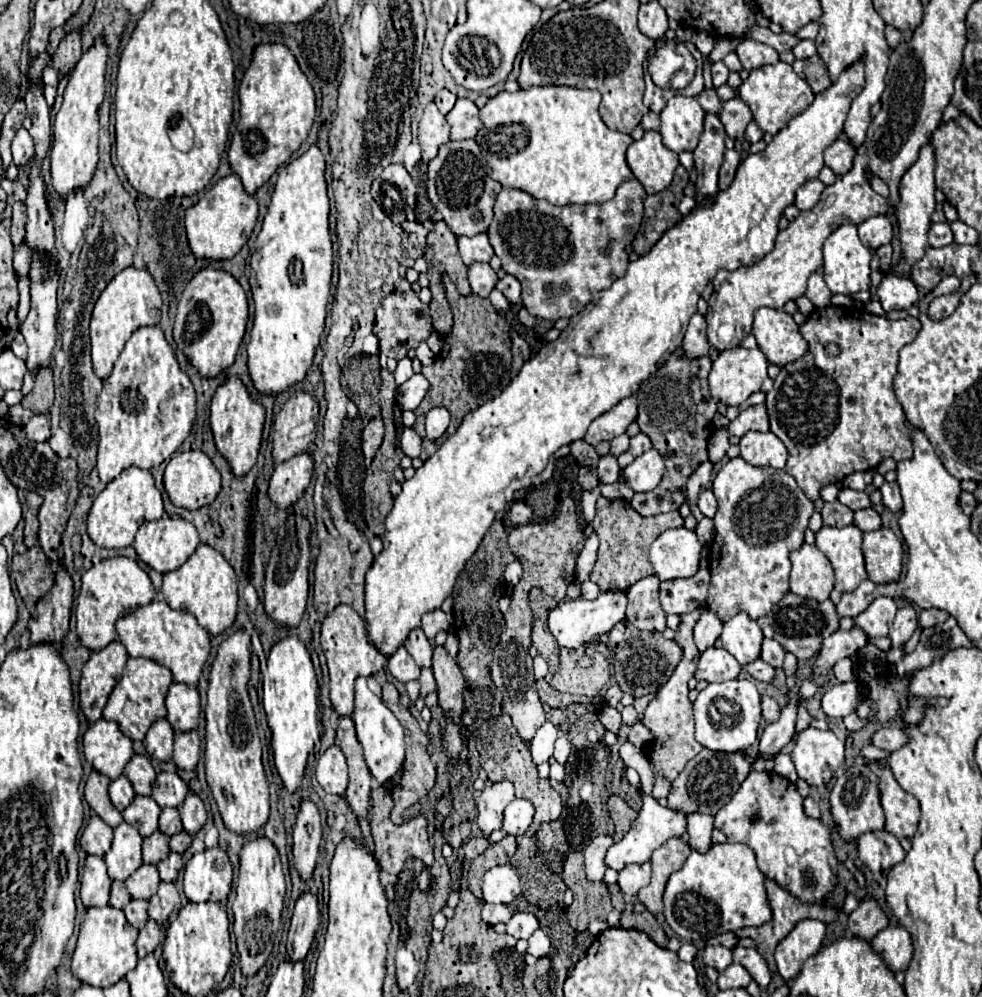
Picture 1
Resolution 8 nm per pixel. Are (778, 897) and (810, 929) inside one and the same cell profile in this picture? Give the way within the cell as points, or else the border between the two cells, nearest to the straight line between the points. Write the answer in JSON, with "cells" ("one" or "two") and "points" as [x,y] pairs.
{"cells":"two","points":[[776,972],[775,948],[799,922],[811,919],[820,920],[826,925]]}

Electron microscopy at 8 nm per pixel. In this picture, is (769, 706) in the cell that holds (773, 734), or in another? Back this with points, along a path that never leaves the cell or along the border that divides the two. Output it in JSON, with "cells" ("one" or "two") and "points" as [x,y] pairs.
{"cells":"two","points":[[765,723],[773,723],[779,719],[781,706]]}

